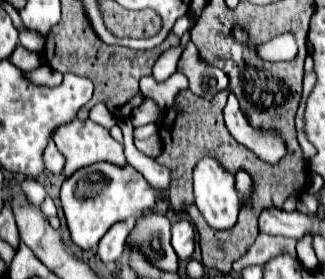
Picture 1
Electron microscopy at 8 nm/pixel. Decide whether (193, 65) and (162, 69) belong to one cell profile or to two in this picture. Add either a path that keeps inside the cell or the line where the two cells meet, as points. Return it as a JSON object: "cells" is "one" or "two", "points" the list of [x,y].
{"cells":"two","points":[[177,71],[178,62],[180,61],[183,49],[186,47],[186,44],[190,41]]}

